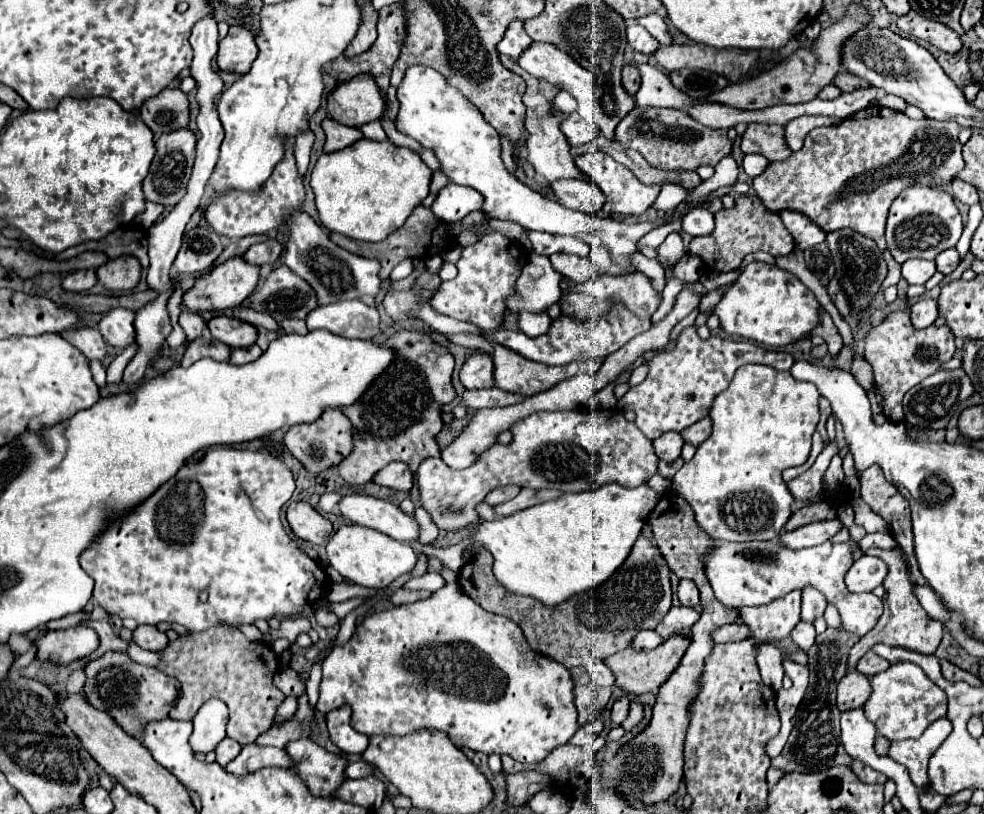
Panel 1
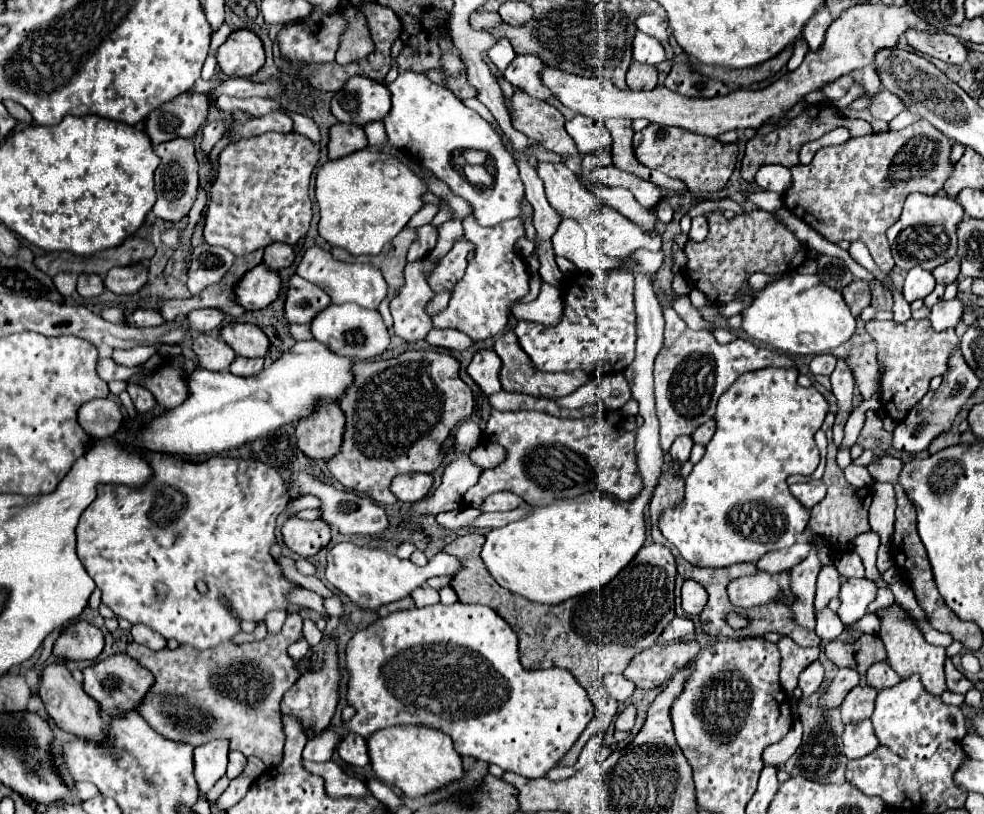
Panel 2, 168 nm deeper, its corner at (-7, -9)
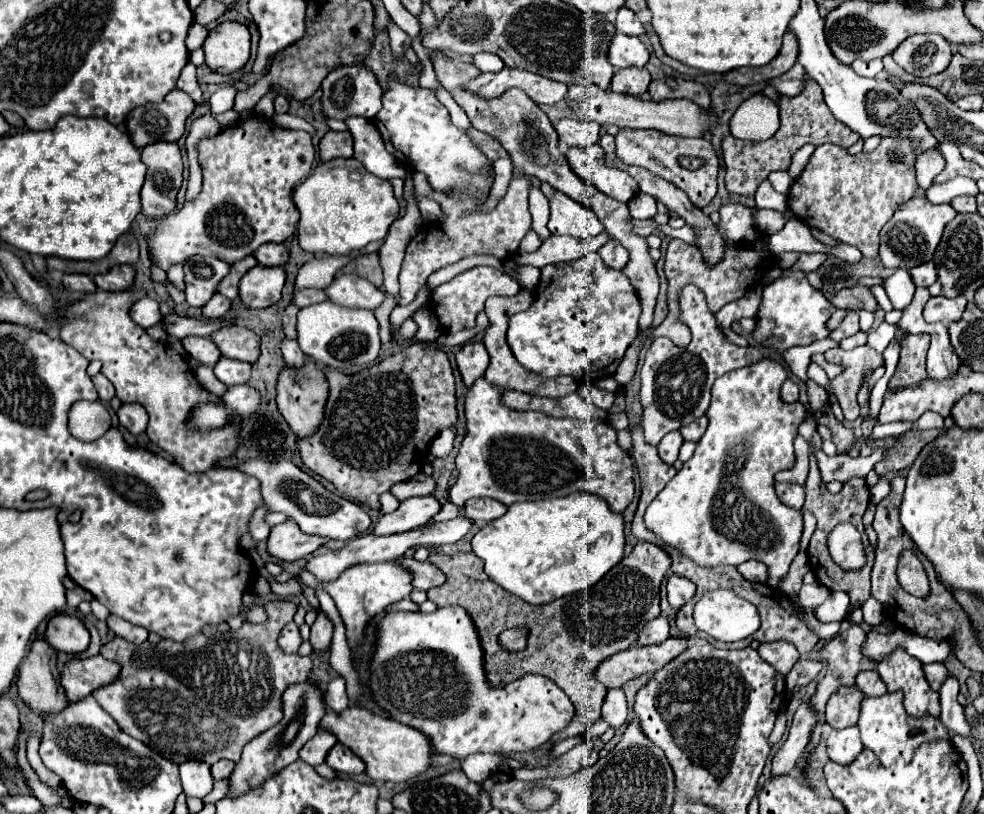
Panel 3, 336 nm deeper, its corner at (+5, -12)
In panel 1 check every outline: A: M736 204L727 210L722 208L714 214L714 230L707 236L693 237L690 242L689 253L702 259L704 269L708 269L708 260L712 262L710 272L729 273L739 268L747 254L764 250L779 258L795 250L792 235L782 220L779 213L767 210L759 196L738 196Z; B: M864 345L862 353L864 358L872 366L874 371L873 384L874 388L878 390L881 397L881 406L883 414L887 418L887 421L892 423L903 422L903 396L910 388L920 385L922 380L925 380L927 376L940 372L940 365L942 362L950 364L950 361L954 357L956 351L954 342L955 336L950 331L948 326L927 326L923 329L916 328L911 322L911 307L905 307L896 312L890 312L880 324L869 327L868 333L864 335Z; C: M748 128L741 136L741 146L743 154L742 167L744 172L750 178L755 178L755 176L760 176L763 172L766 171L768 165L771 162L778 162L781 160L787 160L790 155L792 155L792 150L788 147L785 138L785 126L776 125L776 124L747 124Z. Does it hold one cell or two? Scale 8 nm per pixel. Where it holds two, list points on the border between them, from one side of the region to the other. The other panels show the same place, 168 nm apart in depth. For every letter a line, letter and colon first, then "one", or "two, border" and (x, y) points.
A: one
B: one
C: two, border (745, 154), (760, 153), (770, 162)

